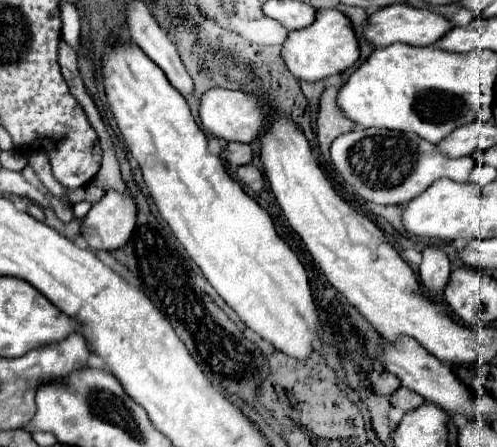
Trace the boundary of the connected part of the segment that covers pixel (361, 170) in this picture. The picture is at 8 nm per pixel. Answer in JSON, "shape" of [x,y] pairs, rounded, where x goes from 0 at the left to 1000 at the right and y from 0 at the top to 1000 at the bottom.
{"shape":[[[722,289],[722,293],[702,293],[682,302],[670,320],[666,320],[666,356],[674,356],[674,378],[686,387],[686,396],[734,445],[746,454],[763,454],[763,459],[815,459],[827,445],[835,445],[839,436],[847,436],[855,427],[855,418],[863,418],[871,405],[899,396],[911,405],[944,405],[944,391],[952,383],[952,374],[960,369],[956,351],[924,351],[924,356],[907,356],[899,347],[887,342],[887,333],[847,306],[839,306],[835,298],[811,298],[811,293],[783,293],[783,289]]]}

